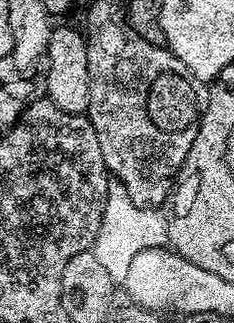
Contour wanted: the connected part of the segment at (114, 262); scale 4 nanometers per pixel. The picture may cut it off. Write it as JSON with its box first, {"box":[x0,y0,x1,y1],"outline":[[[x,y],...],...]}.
{"box":[92,184,167,284],"outline":[[[111,184],[104,204],[102,223],[92,247],[96,260],[100,260],[108,276],[112,276],[116,284],[121,283],[128,276],[128,266],[132,260],[136,260],[136,256],[140,256],[140,252],[157,246],[165,247],[167,242],[166,214],[154,208],[137,206],[122,185]]]}

